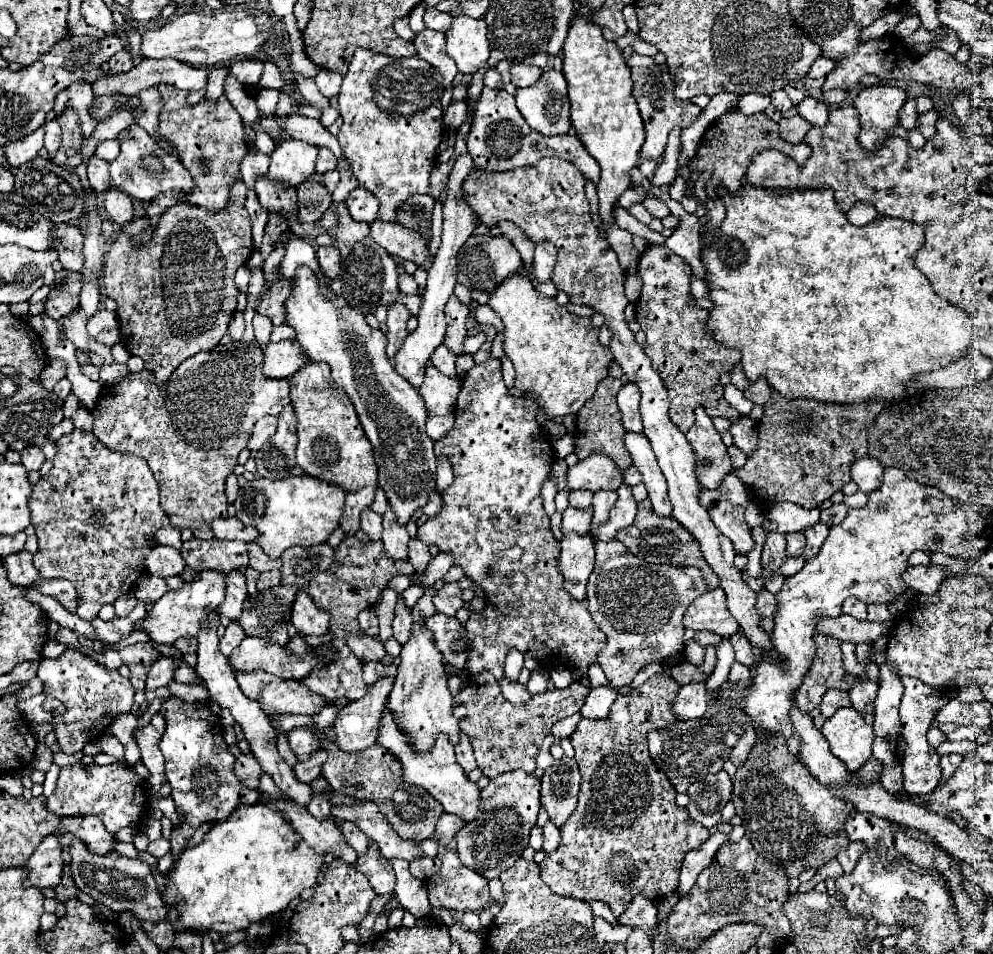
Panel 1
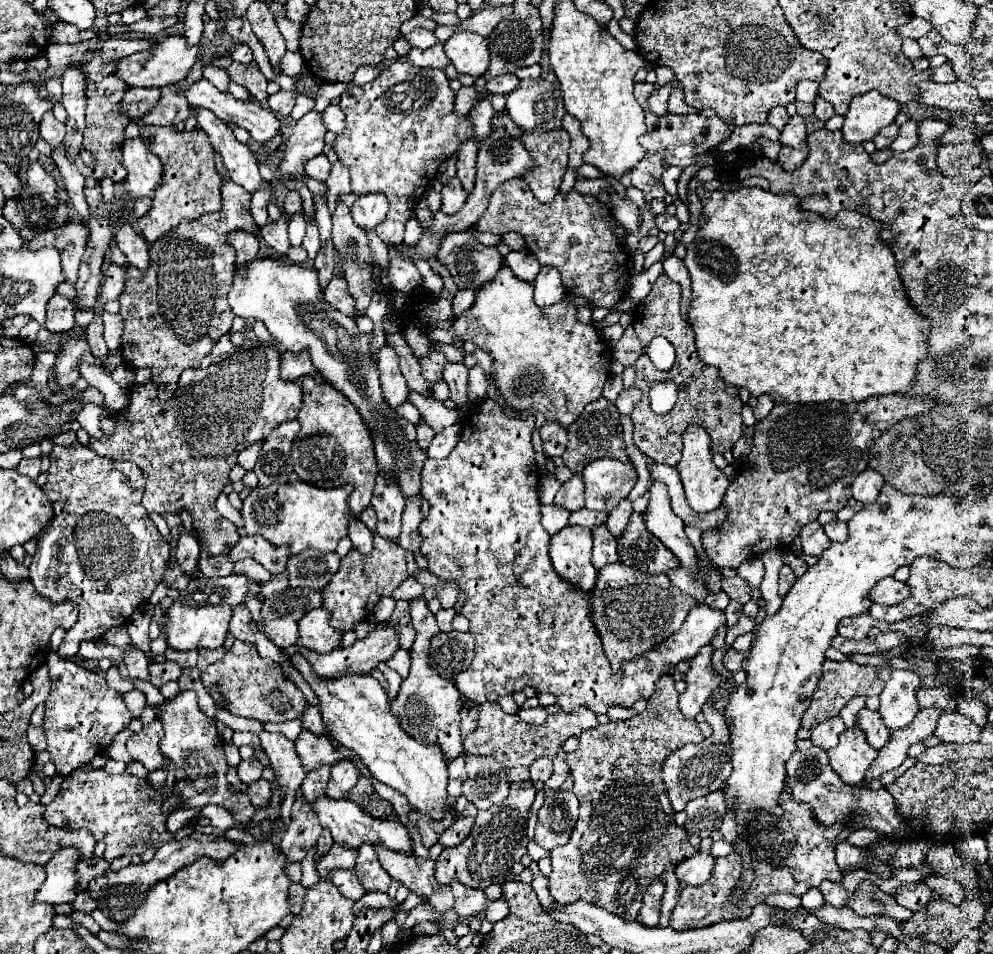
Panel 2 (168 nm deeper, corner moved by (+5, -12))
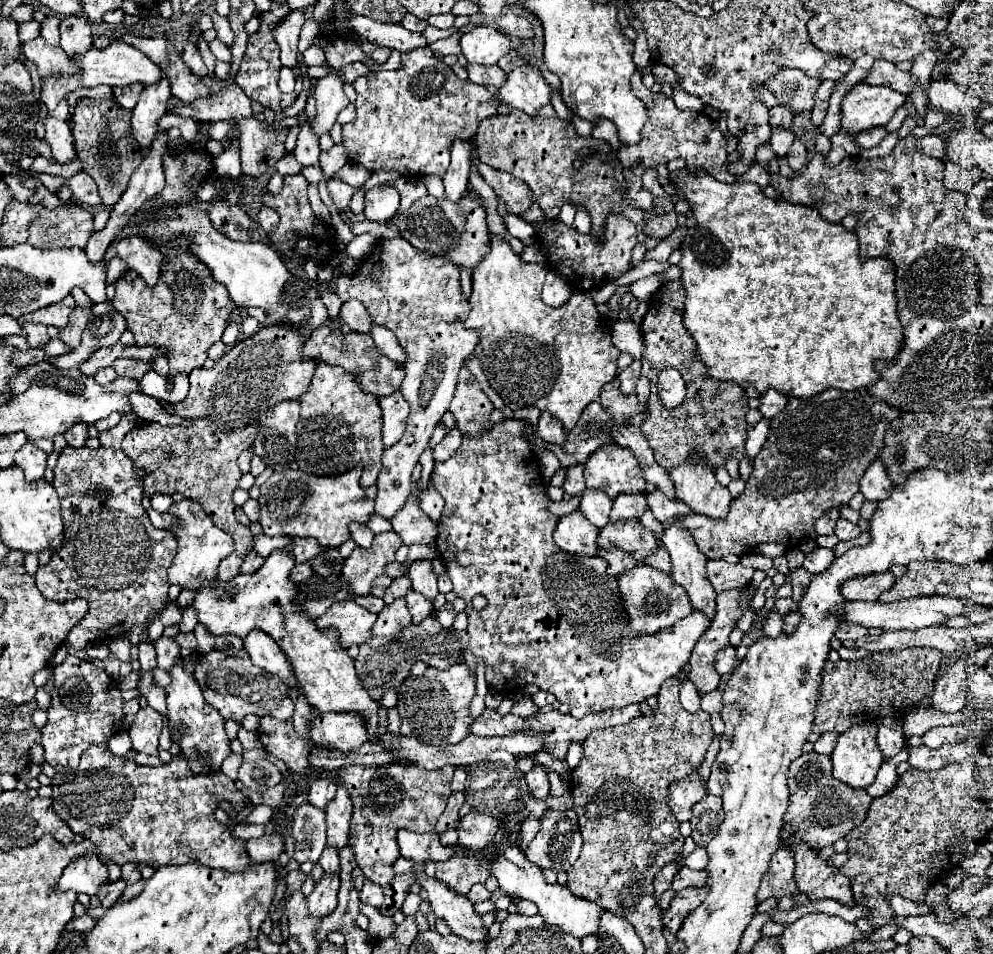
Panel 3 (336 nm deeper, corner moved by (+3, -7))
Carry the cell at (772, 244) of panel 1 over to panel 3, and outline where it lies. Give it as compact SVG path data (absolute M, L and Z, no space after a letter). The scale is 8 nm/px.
M676 171L670 173L670 181L676 183L688 203L692 205L696 227L690 229L682 241L682 261L678 263L682 269L682 285L686 291L684 301L684 327L690 331L690 335L696 341L696 351L700 359L708 367L708 375L718 381L734 381L742 389L756 389L760 395L764 395L770 387L784 393L786 397L812 397L826 389L840 389L840 391L856 391L860 387L870 387L880 379L878 371L874 369L878 361L892 361L902 349L904 331L896 315L896 287L894 287L894 263L886 257L872 257L868 261L860 259L858 249L858 237L854 231L846 231L842 223L828 223L824 221L818 211L806 207L806 205L792 205L782 199L768 199L760 191L756 183L720 183L714 177L710 177L704 171L688 173L688 171Z

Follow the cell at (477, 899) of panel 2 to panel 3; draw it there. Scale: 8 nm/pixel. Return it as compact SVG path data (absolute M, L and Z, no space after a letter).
M476 883L470 891L468 891L468 895L466 895L472 903L480 903L480 901L488 901L490 899L490 893L488 893L488 889L484 887L484 883Z

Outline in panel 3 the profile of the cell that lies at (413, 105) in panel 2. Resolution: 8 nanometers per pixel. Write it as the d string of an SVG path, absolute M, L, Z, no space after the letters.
M426 47L426 49L414 49L414 51L410 51L410 53L402 53L402 67L400 67L398 71L370 71L368 75L358 77L358 79L354 81L354 89L356 89L356 95L358 95L358 97L356 97L356 119L354 119L352 123L346 123L346 125L342 127L342 145L346 147L346 151L348 151L348 155L350 155L350 161L356 163L356 165L360 165L360 167L364 167L364 169L368 169L370 173L394 171L394 173L400 173L400 175L404 175L404 177L418 177L418 175L424 177L424 175L434 173L434 175L442 177L442 175L446 173L448 165L450 165L450 147L452 147L452 143L454 143L456 139L464 139L464 141L472 139L474 133L476 133L476 129L478 129L478 125L480 125L486 117L492 117L492 115L496 113L496 107L498 107L498 101L492 99L492 95L490 95L482 85L476 85L476 83L472 83L472 81L462 81L462 79L458 79L458 77L454 75L454 71L444 65L444 61L438 61L438 59L430 53L428 47Z

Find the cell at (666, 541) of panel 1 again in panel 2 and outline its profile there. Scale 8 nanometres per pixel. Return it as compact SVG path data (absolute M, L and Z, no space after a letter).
M632 514L628 528L618 538L620 562L648 574L660 574L678 568L676 556L644 526L642 514Z

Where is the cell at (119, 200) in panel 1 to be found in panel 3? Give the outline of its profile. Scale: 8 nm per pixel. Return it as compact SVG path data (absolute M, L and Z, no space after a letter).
M138 235L124 237L116 245L116 255L126 261L128 269L142 275L150 287L156 285L164 263L164 255L152 243L148 243L144 237Z

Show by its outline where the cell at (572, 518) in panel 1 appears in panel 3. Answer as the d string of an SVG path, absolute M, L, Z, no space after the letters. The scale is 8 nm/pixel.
M586 489L580 501L580 511L590 523L602 529L608 523L608 515L612 511L612 499L598 489Z

